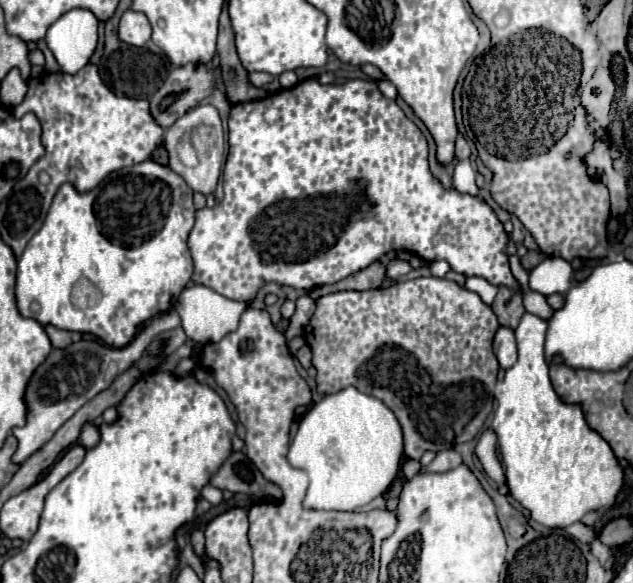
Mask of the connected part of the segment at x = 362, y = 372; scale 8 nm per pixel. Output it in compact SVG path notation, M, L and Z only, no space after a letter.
M434 276L396 282L388 288L326 294L316 300L316 312L304 328L306 342L312 348L312 364L318 370L316 390L320 394L332 394L354 386L382 400L402 426L404 456L410 460L420 460L426 450L440 452L470 442L492 410L494 384L500 368L492 352L492 338L500 324L490 306L486 314L486 306L476 292Z

